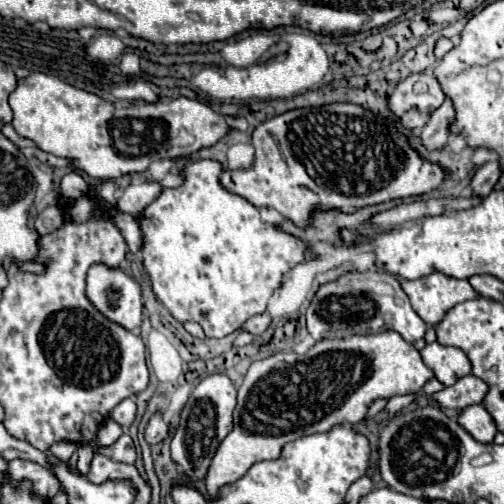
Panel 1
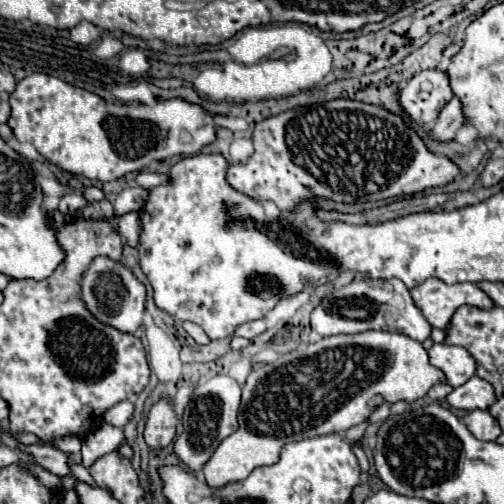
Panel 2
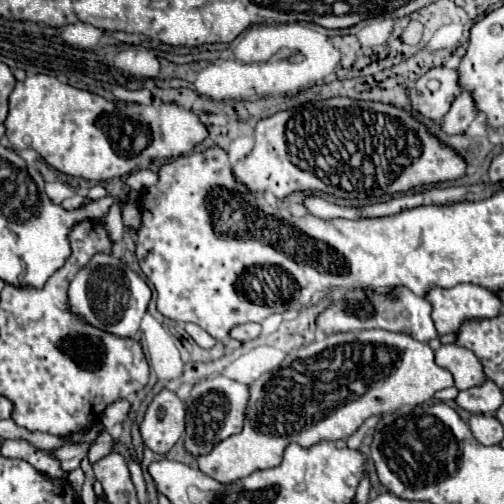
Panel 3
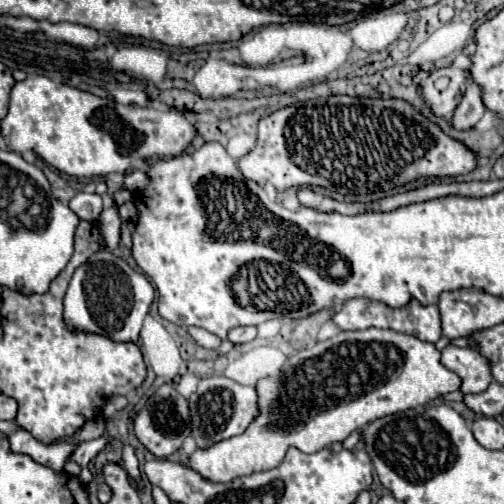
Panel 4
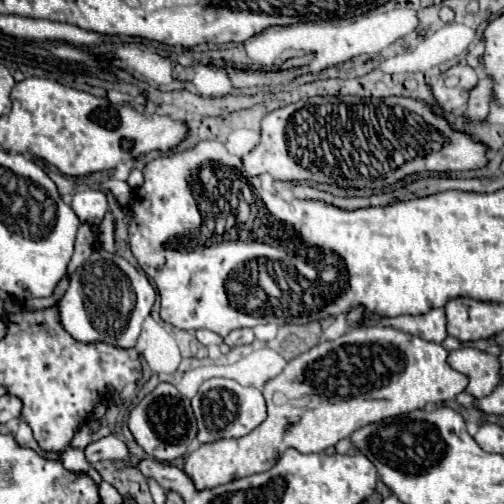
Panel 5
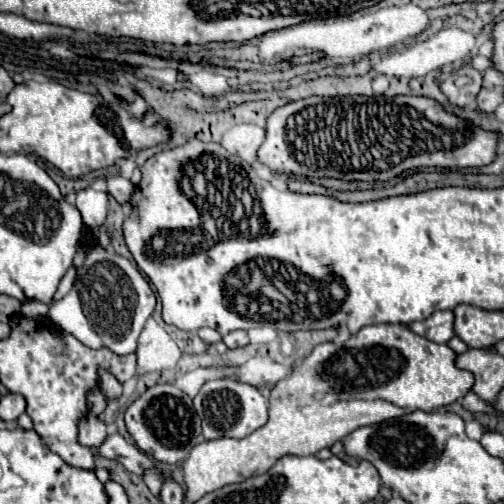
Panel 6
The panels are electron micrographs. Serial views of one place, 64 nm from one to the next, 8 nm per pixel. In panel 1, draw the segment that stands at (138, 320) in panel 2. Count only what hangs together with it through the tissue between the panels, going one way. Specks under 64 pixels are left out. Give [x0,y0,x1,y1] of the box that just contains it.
[86,264,142,330]

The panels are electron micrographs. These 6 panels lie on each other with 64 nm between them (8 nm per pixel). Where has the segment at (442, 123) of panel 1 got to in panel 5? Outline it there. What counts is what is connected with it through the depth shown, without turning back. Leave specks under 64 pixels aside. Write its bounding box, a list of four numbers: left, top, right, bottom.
[464,68,492,122]

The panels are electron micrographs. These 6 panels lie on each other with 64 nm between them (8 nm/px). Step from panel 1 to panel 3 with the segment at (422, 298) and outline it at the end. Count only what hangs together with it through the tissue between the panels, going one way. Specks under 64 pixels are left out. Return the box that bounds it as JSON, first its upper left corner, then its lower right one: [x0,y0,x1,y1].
[424,284,502,334]

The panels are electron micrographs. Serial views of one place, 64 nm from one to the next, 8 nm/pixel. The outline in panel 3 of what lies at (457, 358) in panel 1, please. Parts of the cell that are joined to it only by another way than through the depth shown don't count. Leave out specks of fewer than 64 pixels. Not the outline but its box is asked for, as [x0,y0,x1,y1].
[434,344,484,390]

